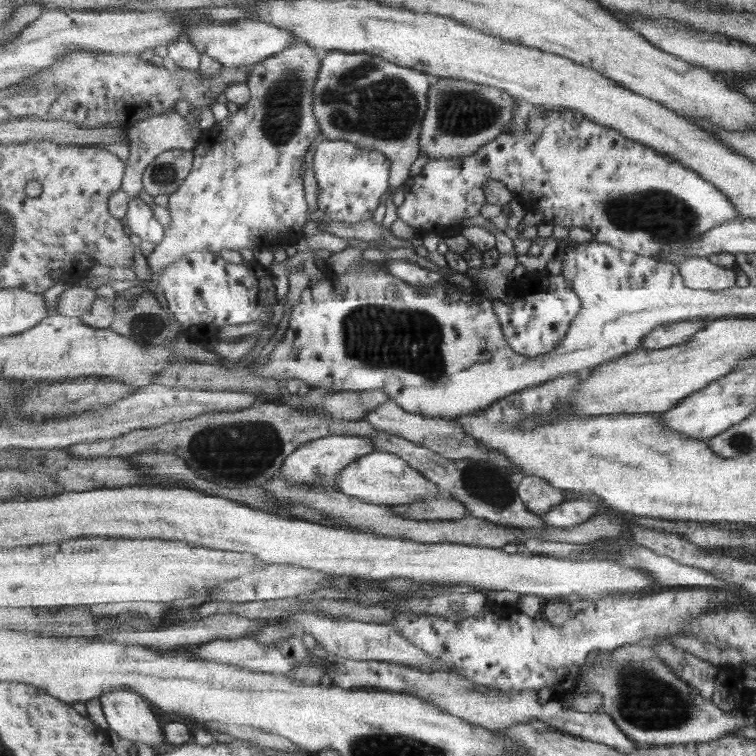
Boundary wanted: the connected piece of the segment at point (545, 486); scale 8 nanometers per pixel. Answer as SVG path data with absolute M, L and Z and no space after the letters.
M525 476L517 490L529 511L537 515L547 515L554 506L563 503L571 491L555 488L539 476Z

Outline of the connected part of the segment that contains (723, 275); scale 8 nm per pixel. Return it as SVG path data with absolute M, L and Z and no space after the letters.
M691 257L680 265L684 283L695 290L722 291L737 284L737 272L713 263L708 257Z

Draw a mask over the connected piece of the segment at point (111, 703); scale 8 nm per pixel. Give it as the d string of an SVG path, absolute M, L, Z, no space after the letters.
M115 689L99 699L108 722L108 731L136 743L148 744L155 750L163 744L163 740L166 741L164 729L161 730L151 702L138 692Z

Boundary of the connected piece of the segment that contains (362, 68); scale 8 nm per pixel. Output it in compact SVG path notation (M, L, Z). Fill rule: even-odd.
M331 51L323 55L319 81L314 88L314 112L322 128L322 134L329 140L351 140L359 147L382 152L391 162L391 176L389 176L391 192L384 203L385 212L379 223L380 227L390 226L399 217L397 216L398 206L393 202L392 190L404 187L408 183L411 166L415 164L419 153L422 152L422 124L429 108L432 80L428 72L423 73L413 68L393 64L369 53Z

